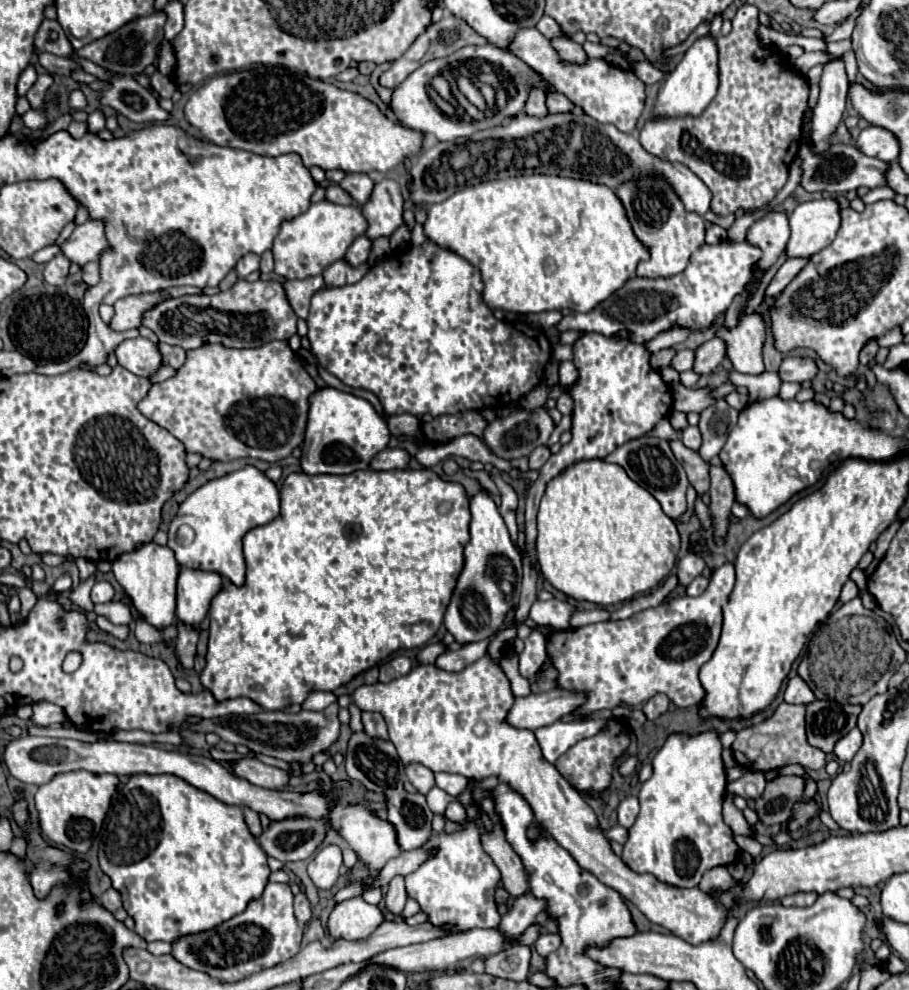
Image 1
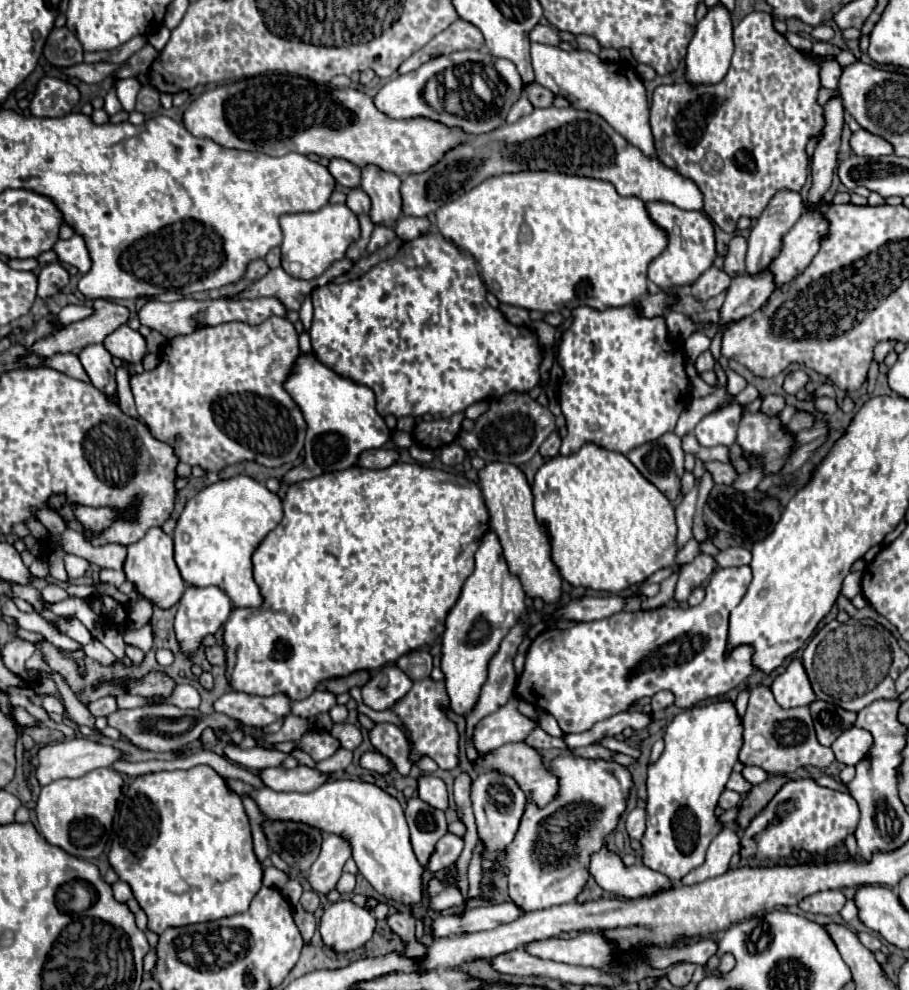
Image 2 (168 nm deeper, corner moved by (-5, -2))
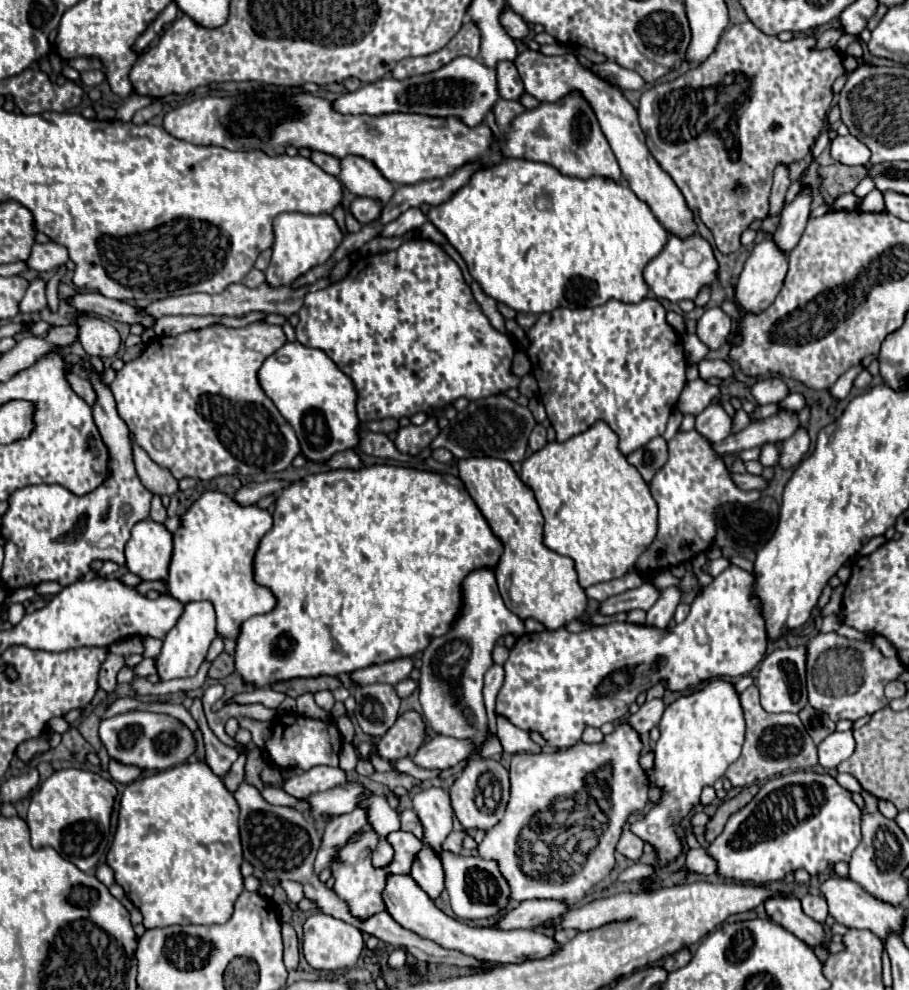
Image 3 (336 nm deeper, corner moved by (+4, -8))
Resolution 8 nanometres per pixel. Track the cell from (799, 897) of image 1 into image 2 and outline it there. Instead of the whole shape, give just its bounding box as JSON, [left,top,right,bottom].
[799,889,845,915]

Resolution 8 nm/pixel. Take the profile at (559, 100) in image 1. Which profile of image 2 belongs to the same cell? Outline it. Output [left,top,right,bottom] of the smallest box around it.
[523,83,553,107]

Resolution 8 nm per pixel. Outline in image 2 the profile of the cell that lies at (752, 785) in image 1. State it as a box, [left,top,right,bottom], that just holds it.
[727,773,751,793]

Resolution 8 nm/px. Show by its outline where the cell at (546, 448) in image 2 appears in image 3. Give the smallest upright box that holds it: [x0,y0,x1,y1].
[530,425,546,451]

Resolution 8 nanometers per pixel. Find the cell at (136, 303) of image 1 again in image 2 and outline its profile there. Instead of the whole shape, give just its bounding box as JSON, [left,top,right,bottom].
[27,299,129,357]

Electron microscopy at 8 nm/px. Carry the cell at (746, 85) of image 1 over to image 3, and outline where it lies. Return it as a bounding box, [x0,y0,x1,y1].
[638,21,844,253]

